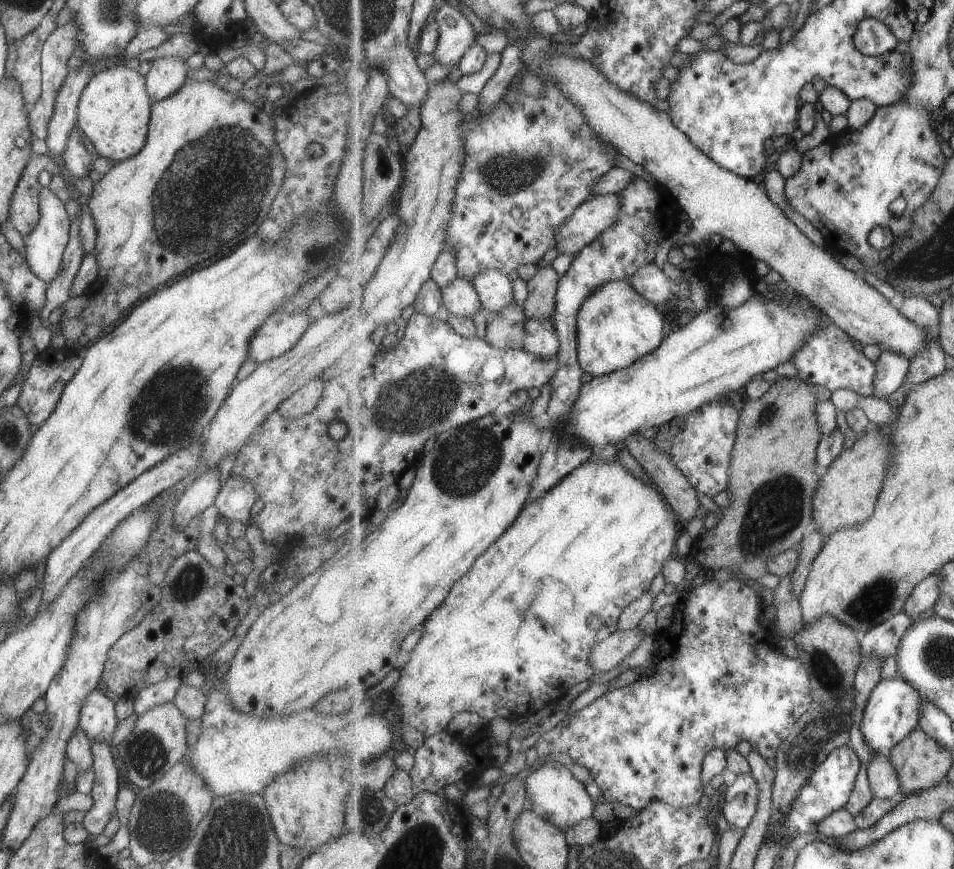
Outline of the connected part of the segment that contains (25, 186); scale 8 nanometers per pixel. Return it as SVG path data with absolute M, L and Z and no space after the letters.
M33 153L12 193L8 209L9 223L22 238L35 228L39 220L38 191L41 186L37 181L38 173L44 169L52 170L53 167L54 162L47 154Z

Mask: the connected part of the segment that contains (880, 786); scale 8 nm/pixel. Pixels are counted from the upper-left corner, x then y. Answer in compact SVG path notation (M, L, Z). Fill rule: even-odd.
M880 752L871 758L868 776L874 799L889 800L900 792L899 776L888 753Z

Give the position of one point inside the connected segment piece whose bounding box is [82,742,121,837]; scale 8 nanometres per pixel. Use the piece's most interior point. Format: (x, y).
(106, 783)

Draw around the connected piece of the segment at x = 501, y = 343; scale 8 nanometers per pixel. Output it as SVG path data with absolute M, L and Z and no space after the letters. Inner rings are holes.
M513 301L497 312L488 313L485 340L493 342L498 349L524 350L526 346L526 315L525 302L518 304Z

